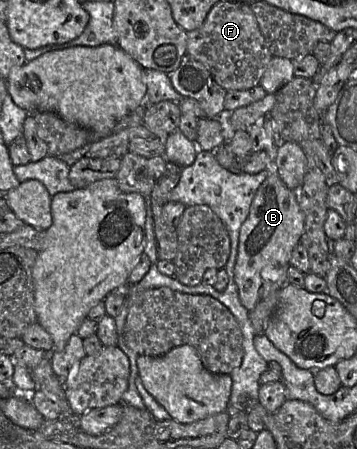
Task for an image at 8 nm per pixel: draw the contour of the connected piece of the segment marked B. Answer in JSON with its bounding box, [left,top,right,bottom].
[234,169,305,311]

